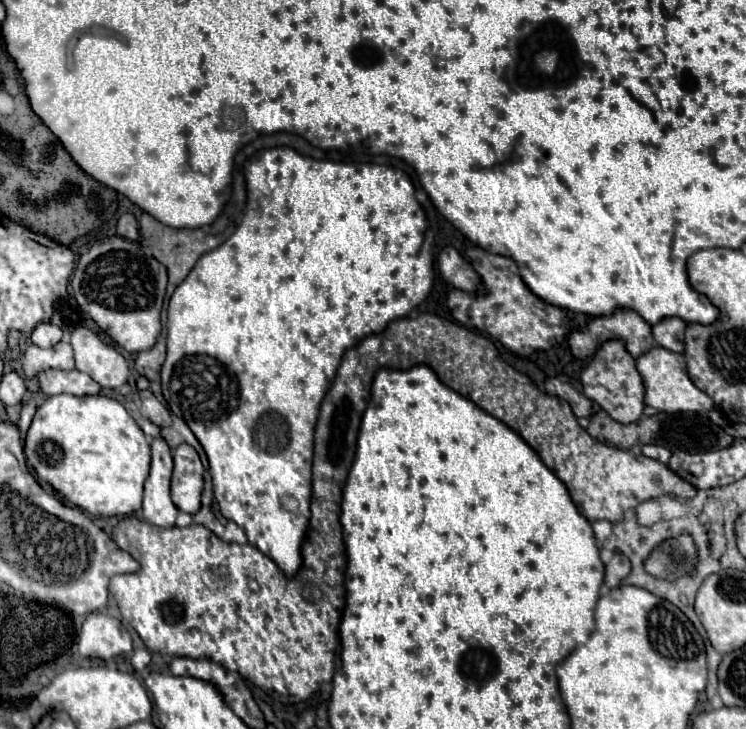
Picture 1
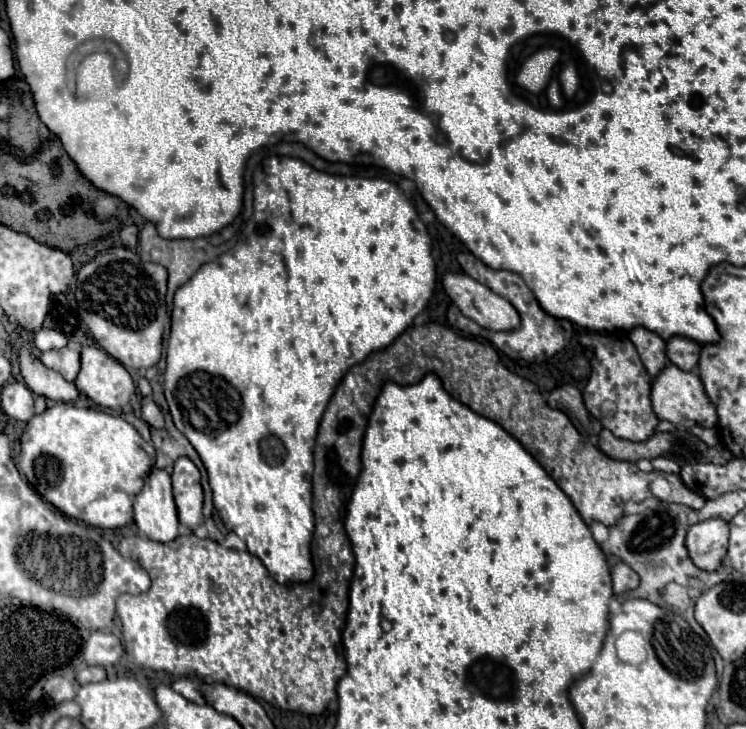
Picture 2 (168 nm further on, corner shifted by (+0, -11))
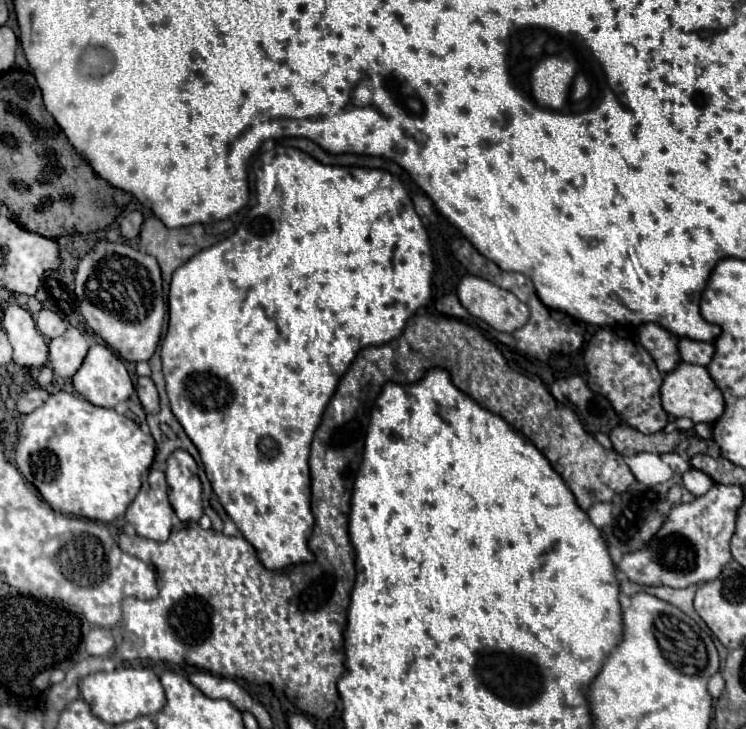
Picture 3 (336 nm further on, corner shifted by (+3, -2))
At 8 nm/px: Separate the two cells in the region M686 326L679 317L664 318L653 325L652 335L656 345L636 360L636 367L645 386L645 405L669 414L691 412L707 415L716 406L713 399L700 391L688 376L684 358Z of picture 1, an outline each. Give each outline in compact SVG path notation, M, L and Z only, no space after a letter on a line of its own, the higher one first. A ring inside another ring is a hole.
M679 317L662 319L652 327L655 344L673 353L684 354L686 326L685 321Z
M655 345L636 360L636 367L645 386L645 405L650 405L658 412L669 414L691 412L707 415L711 409L716 407L713 399L692 383L688 376L684 354L673 353L664 347Z

